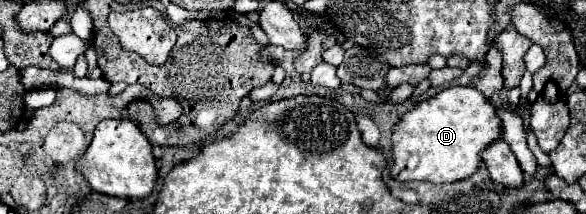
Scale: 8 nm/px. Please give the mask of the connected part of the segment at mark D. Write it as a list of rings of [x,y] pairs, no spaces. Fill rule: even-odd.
[[[451,86],[423,100],[407,112],[393,130],[393,168],[399,182],[429,180],[433,184],[457,182],[473,176],[481,166],[481,152],[503,134],[501,118],[491,100],[473,86]]]

